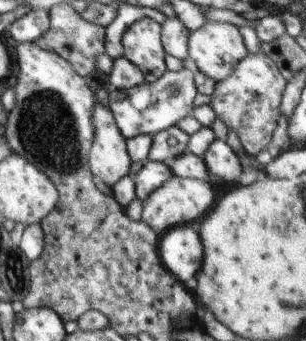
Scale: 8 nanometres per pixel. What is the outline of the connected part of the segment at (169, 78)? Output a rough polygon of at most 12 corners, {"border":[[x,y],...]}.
{"border":[[195,69],[110,93],[125,138],[154,136],[193,112]]}

